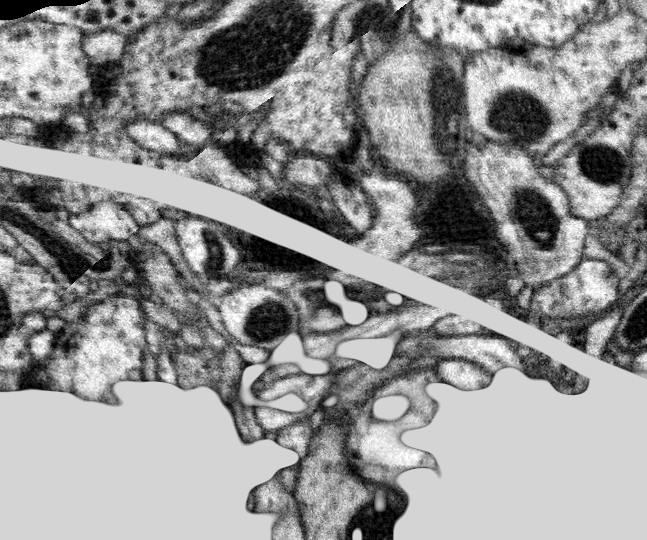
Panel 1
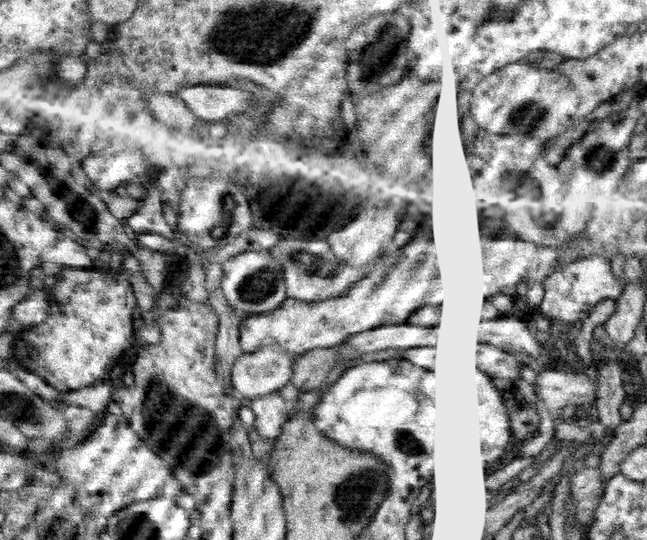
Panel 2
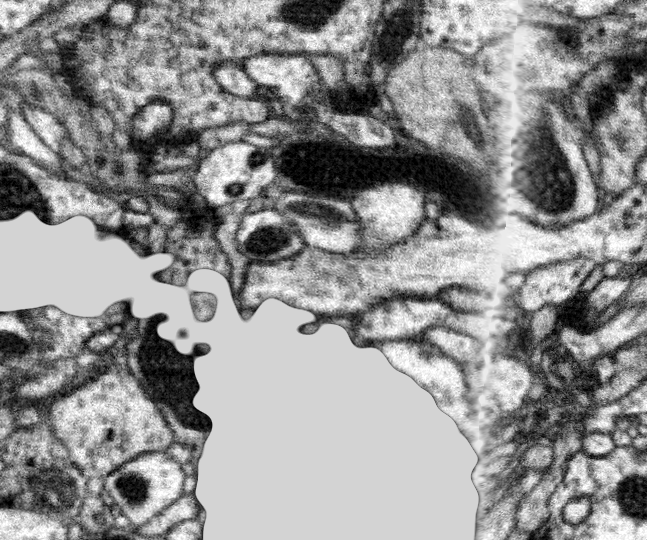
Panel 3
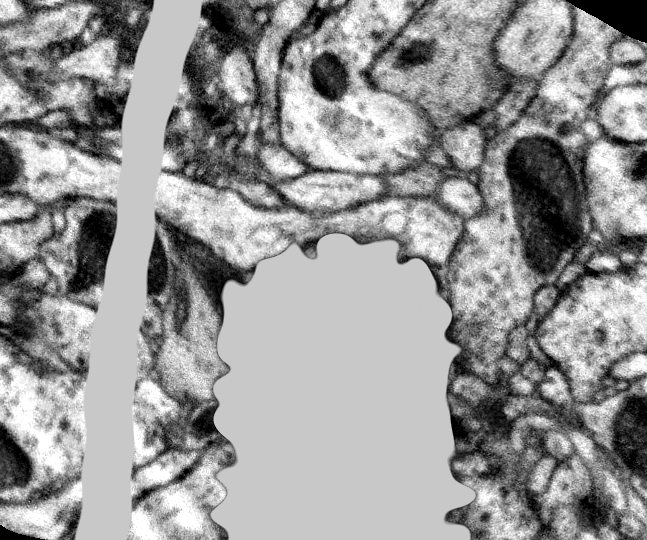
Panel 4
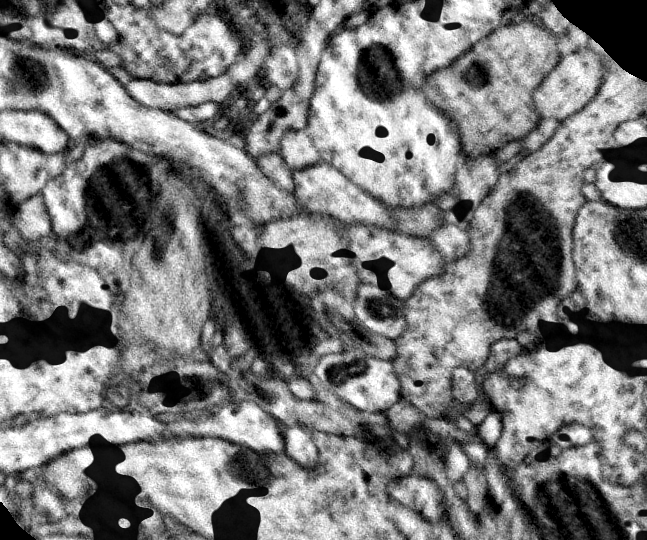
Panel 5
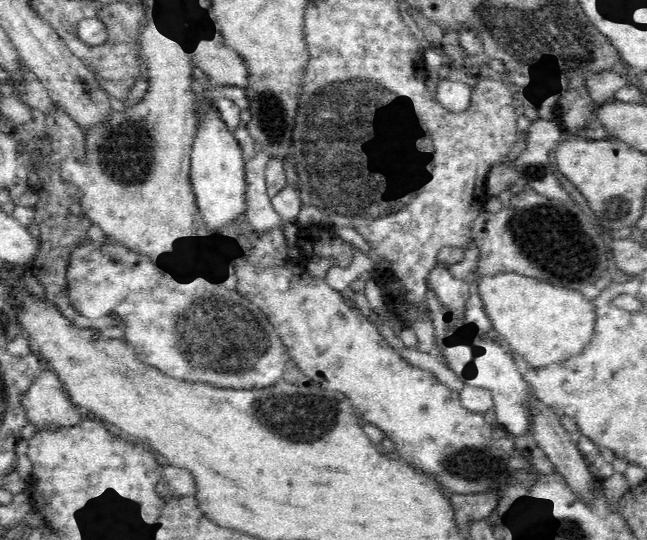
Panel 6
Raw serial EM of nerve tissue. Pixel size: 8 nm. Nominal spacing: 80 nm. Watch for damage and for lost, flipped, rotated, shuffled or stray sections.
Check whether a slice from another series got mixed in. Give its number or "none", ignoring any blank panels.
6

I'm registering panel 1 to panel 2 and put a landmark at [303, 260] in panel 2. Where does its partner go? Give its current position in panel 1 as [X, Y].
[305, 296]

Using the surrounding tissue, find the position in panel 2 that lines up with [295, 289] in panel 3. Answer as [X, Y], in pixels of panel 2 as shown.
[275, 336]

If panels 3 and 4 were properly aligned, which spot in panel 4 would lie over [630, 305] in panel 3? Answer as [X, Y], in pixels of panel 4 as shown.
[44, 93]

